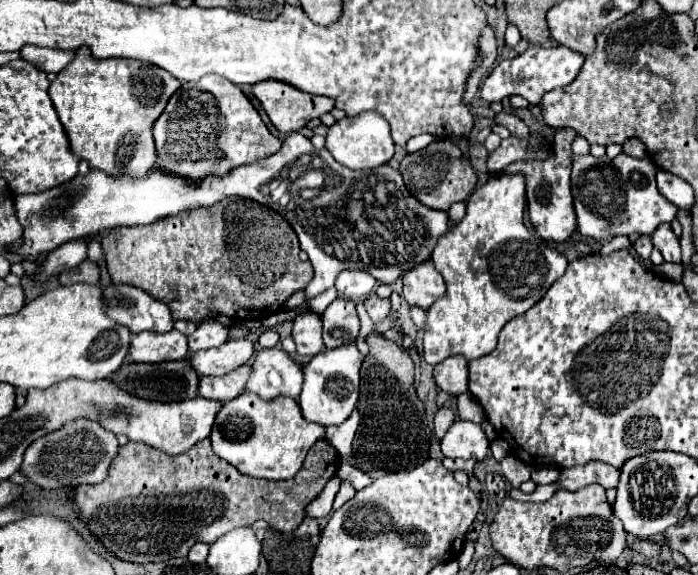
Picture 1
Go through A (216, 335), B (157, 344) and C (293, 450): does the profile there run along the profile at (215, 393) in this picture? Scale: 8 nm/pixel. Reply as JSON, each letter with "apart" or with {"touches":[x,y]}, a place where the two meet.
{"A":"apart","B":"apart","C":{"touches":[234,397]}}

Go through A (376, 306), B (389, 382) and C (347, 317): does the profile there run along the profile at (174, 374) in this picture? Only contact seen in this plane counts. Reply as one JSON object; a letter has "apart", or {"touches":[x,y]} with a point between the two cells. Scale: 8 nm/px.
{"A":"apart","B":"apart","C":"apart"}

